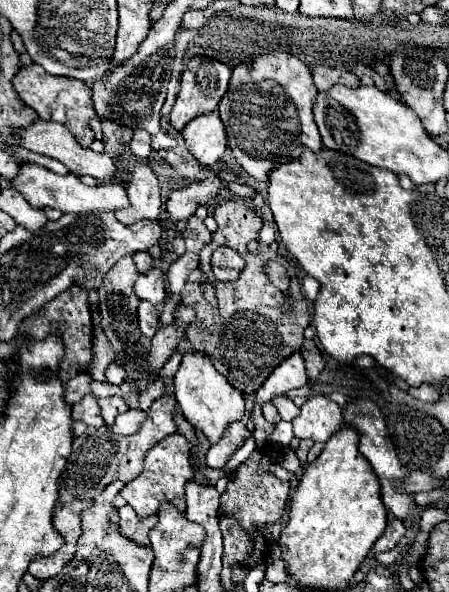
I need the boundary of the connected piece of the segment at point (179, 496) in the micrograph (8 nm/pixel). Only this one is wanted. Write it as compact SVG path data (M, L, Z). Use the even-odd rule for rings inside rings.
M172 434L172 436L164 438L160 444L156 444L146 454L146 458L144 458L144 470L140 472L138 478L134 478L132 482L128 482L120 490L120 496L136 510L136 514L140 518L148 518L148 516L156 514L160 502L164 502L164 500L172 502L176 506L176 510L184 512L186 510L184 486L192 478L194 478L194 468L190 464L190 456L188 456L188 442L184 440L184 436Z

